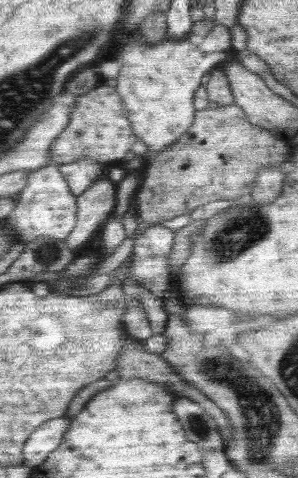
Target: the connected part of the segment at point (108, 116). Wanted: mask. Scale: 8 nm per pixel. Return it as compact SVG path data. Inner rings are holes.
M103 82L85 95L79 95L76 110L71 114L71 121L61 134L50 144L48 156L57 164L70 164L90 159L108 164L112 161L127 160L138 152L145 152L146 147L139 142L128 122L121 98L112 88Z

